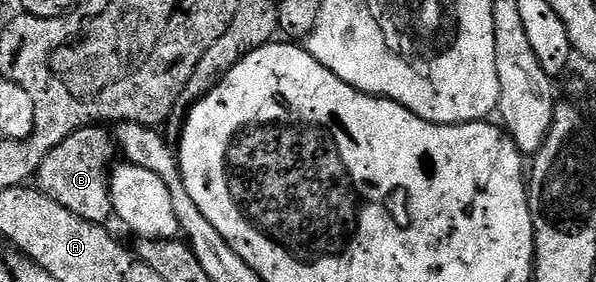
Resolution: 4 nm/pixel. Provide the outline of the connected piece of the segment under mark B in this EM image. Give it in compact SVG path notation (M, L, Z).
M101 129L77 130L56 149L48 152L38 169L36 186L43 194L56 200L60 208L68 208L68 212L80 220L106 224L114 213L114 206L110 202L110 146L98 130Z

